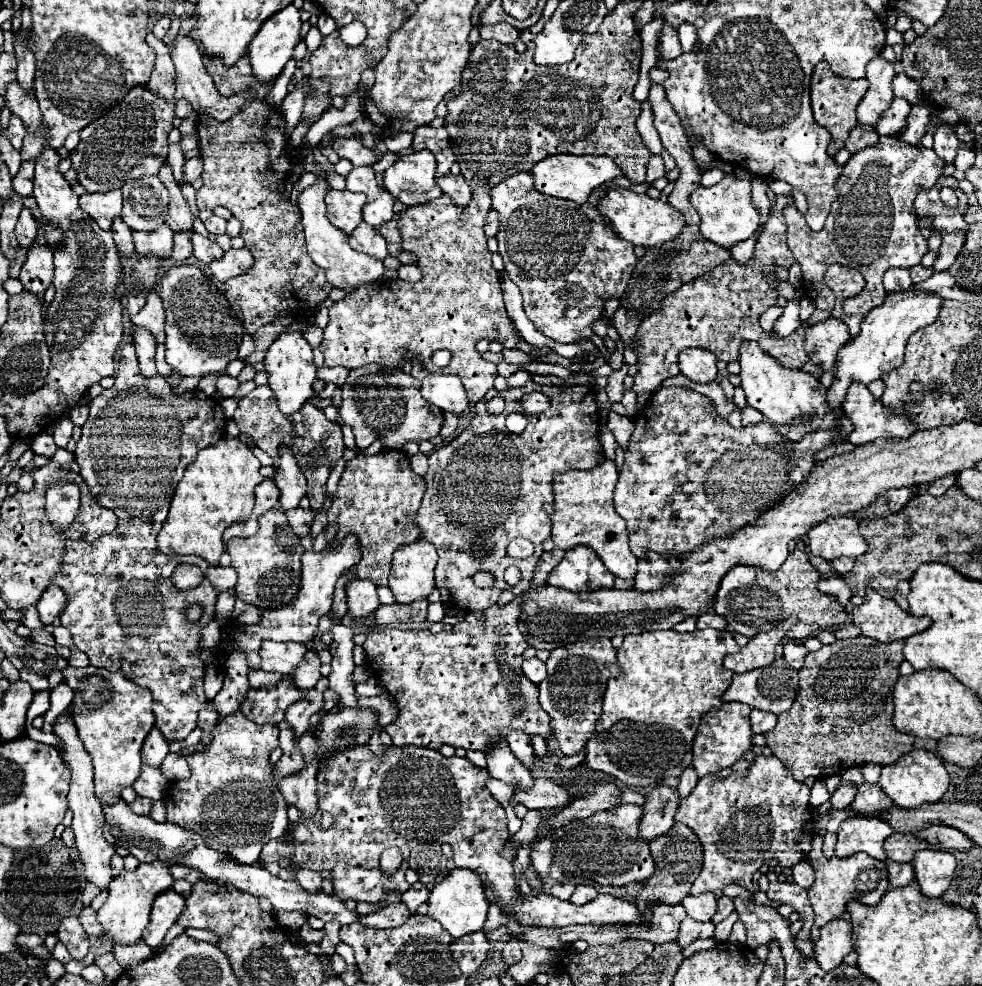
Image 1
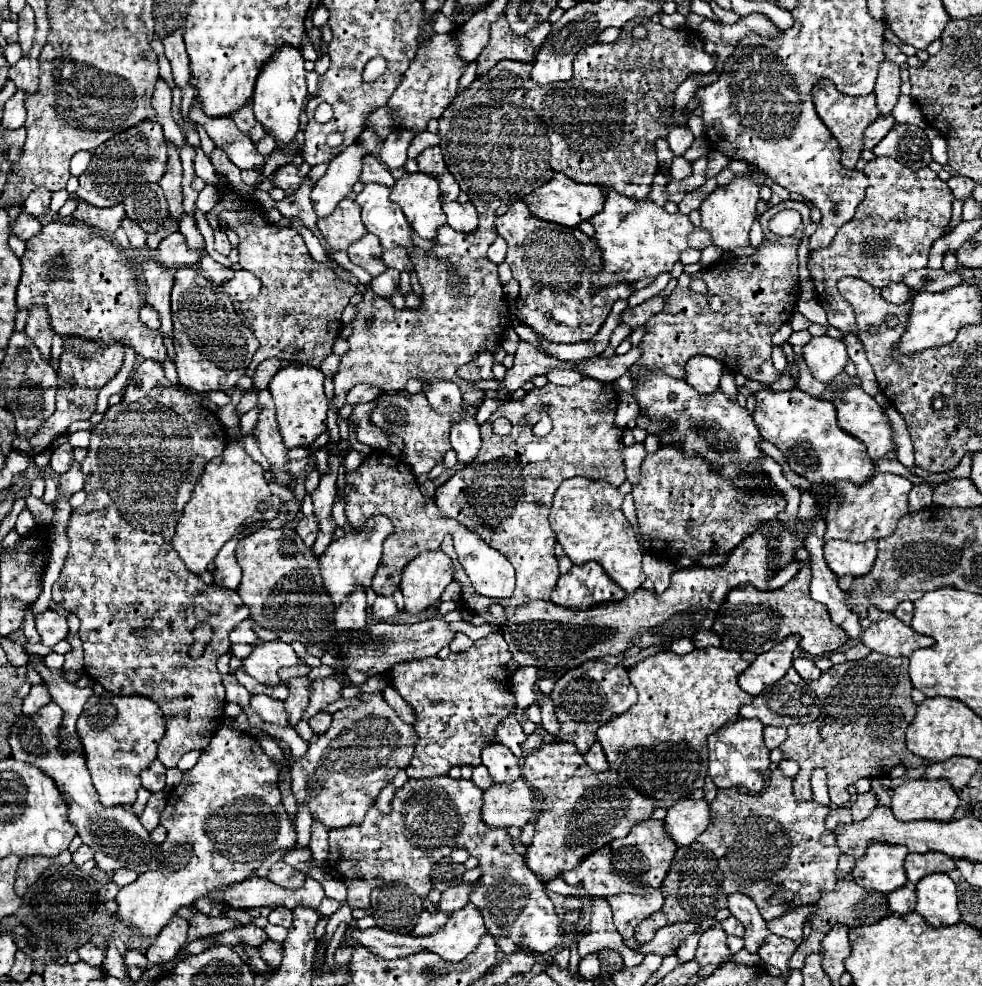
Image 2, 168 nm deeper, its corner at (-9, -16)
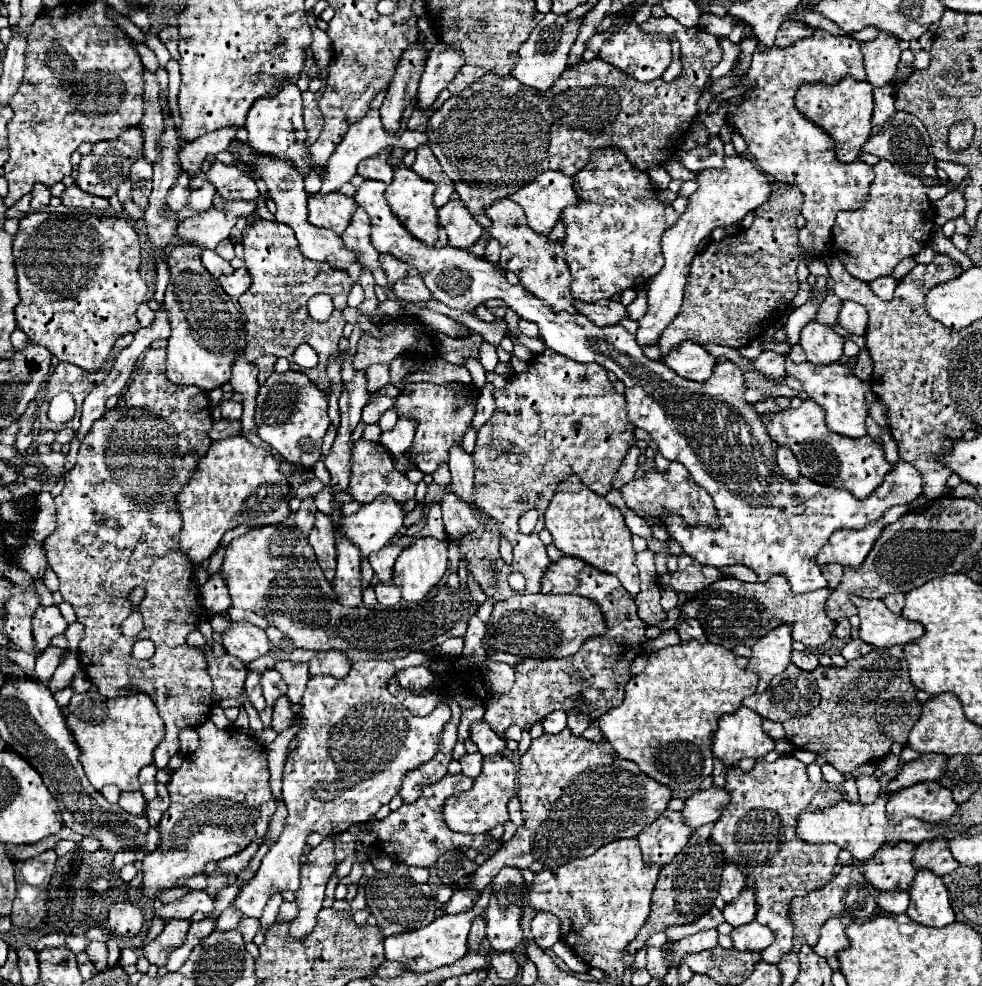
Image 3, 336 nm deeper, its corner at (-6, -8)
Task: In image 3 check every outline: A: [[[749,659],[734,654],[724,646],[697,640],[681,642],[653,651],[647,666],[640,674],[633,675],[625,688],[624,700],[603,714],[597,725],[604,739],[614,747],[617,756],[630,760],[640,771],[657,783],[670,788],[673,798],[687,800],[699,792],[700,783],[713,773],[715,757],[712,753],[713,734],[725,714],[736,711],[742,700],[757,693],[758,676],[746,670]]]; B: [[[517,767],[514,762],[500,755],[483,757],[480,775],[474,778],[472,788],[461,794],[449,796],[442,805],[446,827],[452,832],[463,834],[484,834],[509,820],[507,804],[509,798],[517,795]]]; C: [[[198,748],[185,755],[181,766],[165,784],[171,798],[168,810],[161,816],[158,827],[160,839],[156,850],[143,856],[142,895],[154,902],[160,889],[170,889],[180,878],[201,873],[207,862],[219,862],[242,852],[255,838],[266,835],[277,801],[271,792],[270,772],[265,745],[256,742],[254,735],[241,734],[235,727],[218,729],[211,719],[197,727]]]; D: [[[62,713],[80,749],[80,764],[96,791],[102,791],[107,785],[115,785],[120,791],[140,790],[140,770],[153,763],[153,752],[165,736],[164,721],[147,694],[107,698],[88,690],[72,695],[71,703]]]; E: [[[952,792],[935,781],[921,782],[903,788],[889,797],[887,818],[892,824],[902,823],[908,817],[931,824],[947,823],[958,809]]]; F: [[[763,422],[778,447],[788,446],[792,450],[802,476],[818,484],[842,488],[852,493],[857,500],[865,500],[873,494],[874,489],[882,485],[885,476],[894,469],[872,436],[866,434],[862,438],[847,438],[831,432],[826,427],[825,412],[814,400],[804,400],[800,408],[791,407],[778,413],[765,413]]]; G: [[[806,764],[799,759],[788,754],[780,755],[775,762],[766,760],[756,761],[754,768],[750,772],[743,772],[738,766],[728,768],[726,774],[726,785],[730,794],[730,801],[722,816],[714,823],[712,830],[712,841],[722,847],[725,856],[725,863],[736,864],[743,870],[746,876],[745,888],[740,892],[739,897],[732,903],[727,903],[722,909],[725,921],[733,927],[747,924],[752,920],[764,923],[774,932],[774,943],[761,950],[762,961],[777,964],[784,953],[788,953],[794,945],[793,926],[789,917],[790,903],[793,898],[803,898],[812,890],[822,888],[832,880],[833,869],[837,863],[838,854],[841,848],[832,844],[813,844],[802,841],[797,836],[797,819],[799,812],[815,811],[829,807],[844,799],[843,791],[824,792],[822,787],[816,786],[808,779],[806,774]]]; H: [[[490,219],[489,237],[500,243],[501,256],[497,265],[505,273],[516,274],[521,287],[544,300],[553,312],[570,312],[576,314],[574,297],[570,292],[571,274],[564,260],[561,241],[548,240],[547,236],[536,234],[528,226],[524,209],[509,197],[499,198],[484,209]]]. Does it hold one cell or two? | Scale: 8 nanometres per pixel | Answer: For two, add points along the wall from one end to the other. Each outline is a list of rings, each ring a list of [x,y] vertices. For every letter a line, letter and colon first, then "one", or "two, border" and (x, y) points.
A: one
B: one
C: one
D: one
E: one
F: one
G: two, border (747, 883), (749, 882), (753, 886), (756, 905), (755, 918)
H: one

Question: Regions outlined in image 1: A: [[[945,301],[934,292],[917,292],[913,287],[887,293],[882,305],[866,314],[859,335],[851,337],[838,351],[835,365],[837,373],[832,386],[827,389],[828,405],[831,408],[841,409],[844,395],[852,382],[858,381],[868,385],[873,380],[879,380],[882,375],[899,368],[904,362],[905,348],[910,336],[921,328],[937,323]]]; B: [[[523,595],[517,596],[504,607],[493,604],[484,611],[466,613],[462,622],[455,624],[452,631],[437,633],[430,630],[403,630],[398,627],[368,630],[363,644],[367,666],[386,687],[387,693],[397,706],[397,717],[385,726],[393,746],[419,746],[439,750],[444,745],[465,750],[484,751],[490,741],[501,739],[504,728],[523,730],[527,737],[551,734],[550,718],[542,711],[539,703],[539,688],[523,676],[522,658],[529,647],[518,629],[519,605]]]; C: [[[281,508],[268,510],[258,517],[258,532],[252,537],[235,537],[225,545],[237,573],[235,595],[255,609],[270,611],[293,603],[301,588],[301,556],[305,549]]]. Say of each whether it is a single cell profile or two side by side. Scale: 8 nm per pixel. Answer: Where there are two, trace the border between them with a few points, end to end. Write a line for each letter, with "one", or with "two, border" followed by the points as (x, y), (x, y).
A: one
B: one
C: one

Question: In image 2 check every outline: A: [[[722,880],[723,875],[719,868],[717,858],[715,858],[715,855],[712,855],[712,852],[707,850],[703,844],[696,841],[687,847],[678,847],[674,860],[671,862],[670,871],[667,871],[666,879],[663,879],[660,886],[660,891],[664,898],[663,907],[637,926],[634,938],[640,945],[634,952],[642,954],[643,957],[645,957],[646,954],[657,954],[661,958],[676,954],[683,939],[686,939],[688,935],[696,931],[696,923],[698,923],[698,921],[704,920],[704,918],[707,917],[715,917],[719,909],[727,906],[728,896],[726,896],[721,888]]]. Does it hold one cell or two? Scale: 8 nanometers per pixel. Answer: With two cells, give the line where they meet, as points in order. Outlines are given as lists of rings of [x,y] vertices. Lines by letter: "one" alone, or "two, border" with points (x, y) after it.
A: two, border (695, 923), (693, 921), (678, 921), (663, 925), (651, 939), (640, 945)

